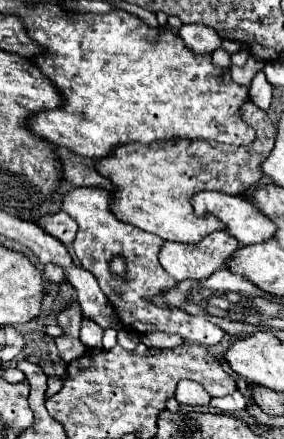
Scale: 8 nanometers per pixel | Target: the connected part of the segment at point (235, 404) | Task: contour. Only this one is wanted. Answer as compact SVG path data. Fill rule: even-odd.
M236 390L234 394L228 394L228 396L224 396L224 398L212 398L210 404L212 404L214 408L222 410L222 412L232 414L232 412L238 412L238 410L244 408L244 396L242 396L242 392Z

